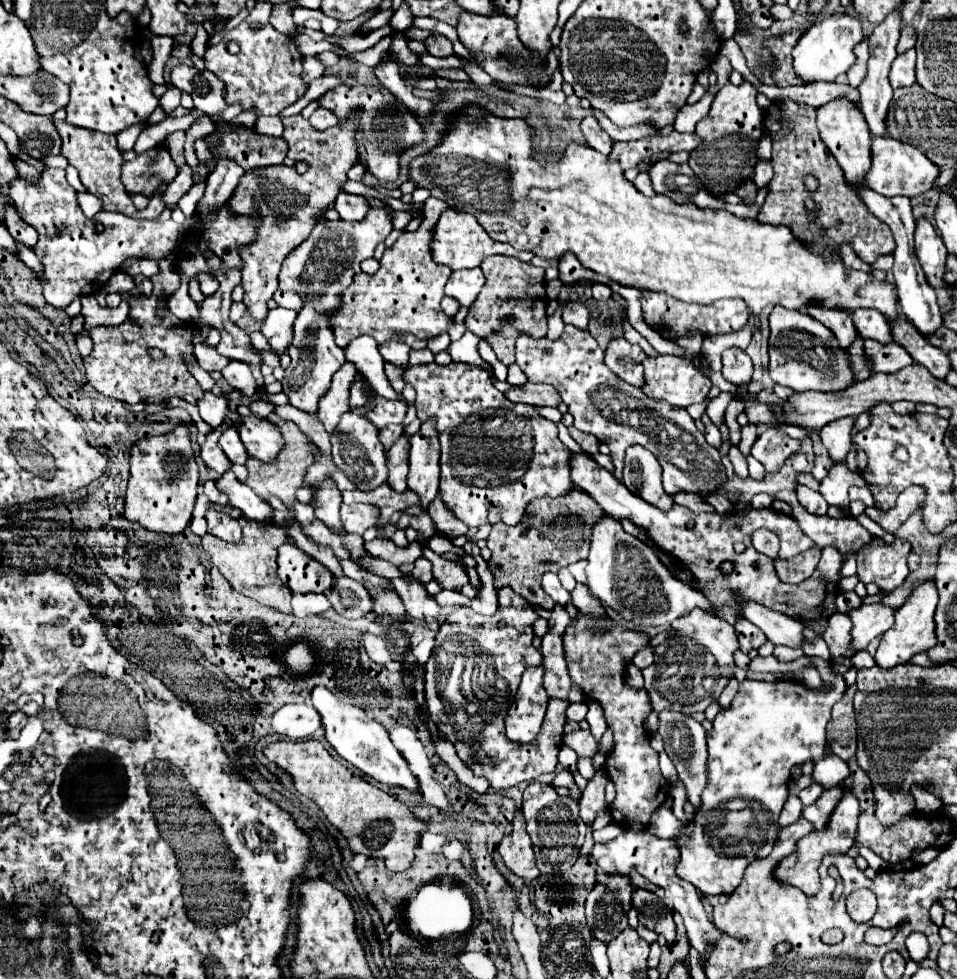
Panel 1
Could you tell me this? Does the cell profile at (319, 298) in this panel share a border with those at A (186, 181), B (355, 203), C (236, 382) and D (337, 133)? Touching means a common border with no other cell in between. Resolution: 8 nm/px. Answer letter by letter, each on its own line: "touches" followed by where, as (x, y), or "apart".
A: apart
B: touches (355, 220)
C: apart
D: touches (291, 250)

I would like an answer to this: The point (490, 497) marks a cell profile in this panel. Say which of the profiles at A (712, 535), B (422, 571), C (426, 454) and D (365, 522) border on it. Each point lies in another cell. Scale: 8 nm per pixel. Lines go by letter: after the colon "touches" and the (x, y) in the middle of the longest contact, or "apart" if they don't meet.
A: touches (570, 472)
B: apart
C: touches (438, 450)
D: apart

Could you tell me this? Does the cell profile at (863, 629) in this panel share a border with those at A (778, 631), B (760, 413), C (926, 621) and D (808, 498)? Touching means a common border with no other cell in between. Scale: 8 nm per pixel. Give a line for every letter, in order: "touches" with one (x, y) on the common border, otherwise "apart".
A: apart
B: apart
C: touches (893, 623)
D: apart

